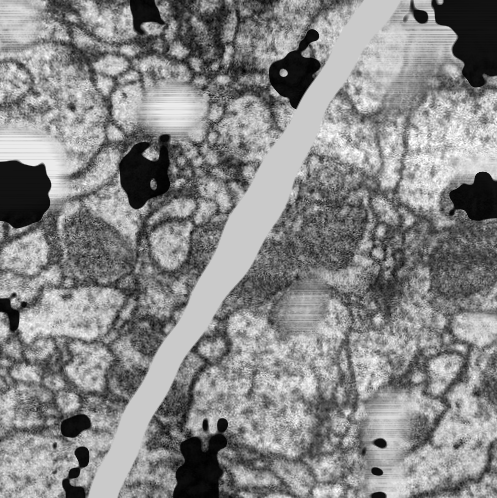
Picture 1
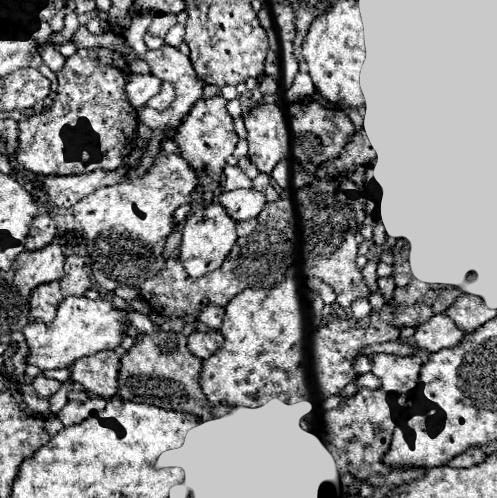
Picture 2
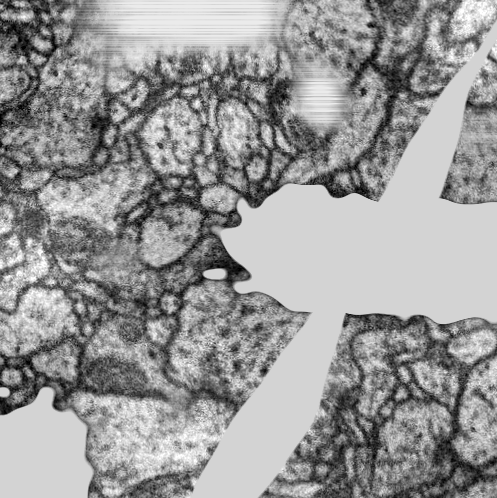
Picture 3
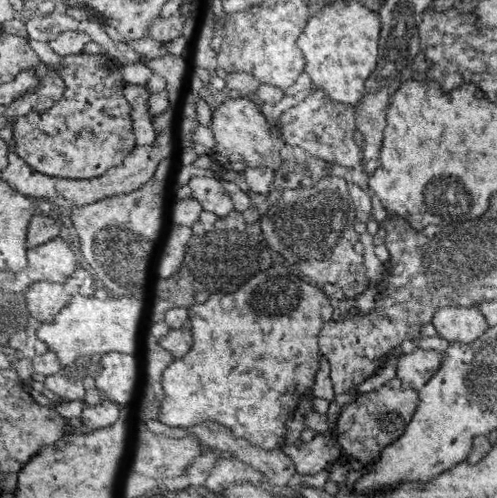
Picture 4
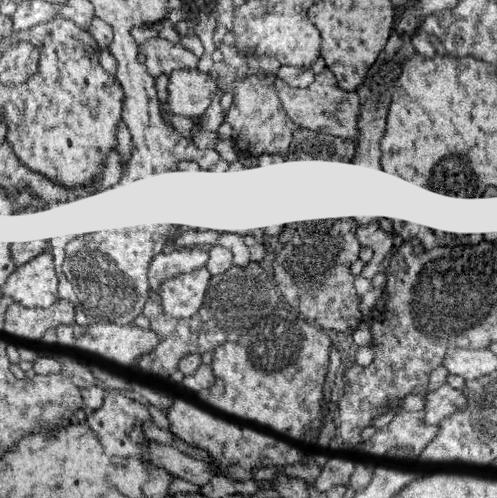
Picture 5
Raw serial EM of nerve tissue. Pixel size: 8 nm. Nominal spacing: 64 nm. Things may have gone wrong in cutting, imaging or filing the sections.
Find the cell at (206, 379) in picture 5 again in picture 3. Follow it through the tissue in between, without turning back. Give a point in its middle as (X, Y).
(159, 330)

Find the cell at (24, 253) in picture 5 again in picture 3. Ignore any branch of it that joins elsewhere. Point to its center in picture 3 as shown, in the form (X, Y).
(3, 222)

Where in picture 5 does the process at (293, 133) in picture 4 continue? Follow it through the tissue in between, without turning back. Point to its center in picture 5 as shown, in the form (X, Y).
(324, 108)

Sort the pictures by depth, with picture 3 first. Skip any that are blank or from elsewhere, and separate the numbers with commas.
3, 2, 4, 1, 5

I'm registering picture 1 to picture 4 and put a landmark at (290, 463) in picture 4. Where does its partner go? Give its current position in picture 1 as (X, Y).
(314, 471)

